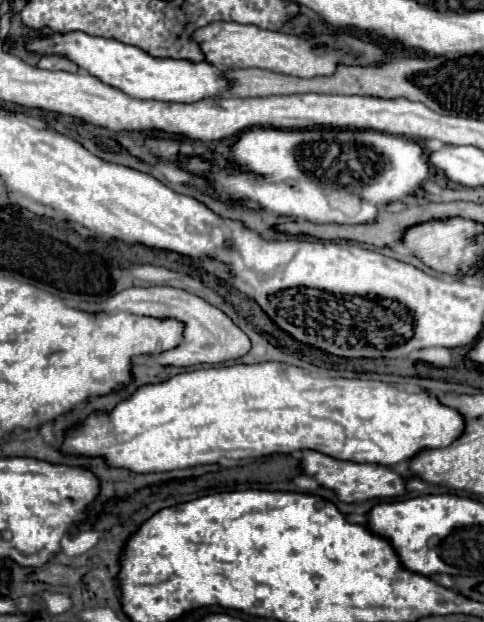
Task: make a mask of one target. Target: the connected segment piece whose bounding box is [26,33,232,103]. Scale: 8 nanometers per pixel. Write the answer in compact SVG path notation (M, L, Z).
M66 33L52 35L50 39L26 41L26 47L44 55L64 55L72 59L78 67L86 69L90 75L100 81L122 89L124 93L138 99L160 99L160 101L176 101L176 103L196 103L210 97L220 97L230 89L230 79L226 71L208 63L208 61L186 61L186 59L158 59L142 51L140 47L120 43L116 39L92 37L86 33Z

